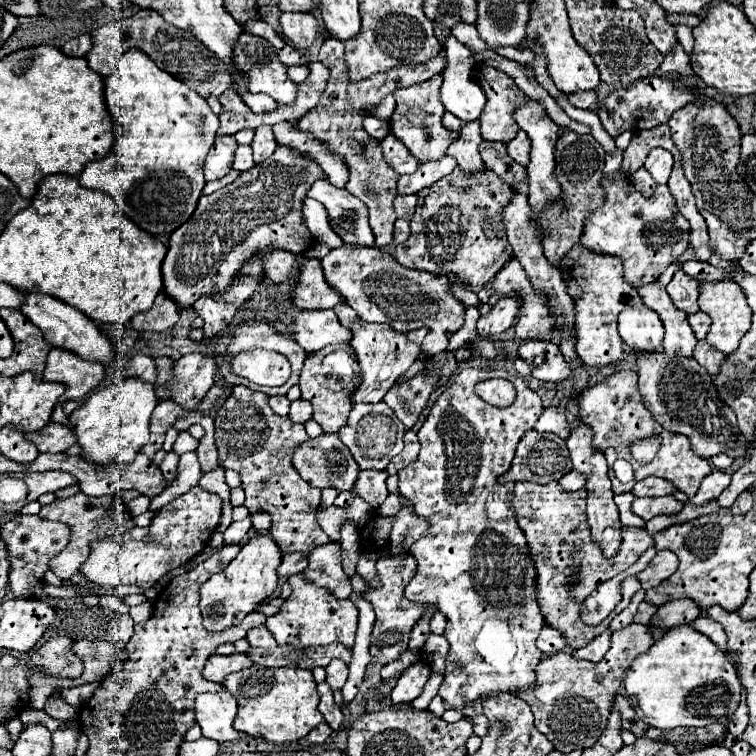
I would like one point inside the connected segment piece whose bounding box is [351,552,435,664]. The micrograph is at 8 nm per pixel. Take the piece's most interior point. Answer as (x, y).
(395, 616)

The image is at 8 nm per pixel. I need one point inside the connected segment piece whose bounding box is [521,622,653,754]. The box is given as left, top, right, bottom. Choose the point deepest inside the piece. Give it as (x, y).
(572, 701)

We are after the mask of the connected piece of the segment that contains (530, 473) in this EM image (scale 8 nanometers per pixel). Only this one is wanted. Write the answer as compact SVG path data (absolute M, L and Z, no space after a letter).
M527 432L517 446L507 480L511 482L557 482L571 470L565 440L555 434Z

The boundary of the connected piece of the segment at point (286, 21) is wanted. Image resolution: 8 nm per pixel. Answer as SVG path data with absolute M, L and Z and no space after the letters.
M283 12L281 18L281 28L285 38L297 48L297 50L307 50L313 46L319 34L319 22L315 20L313 14L303 14L303 12Z

